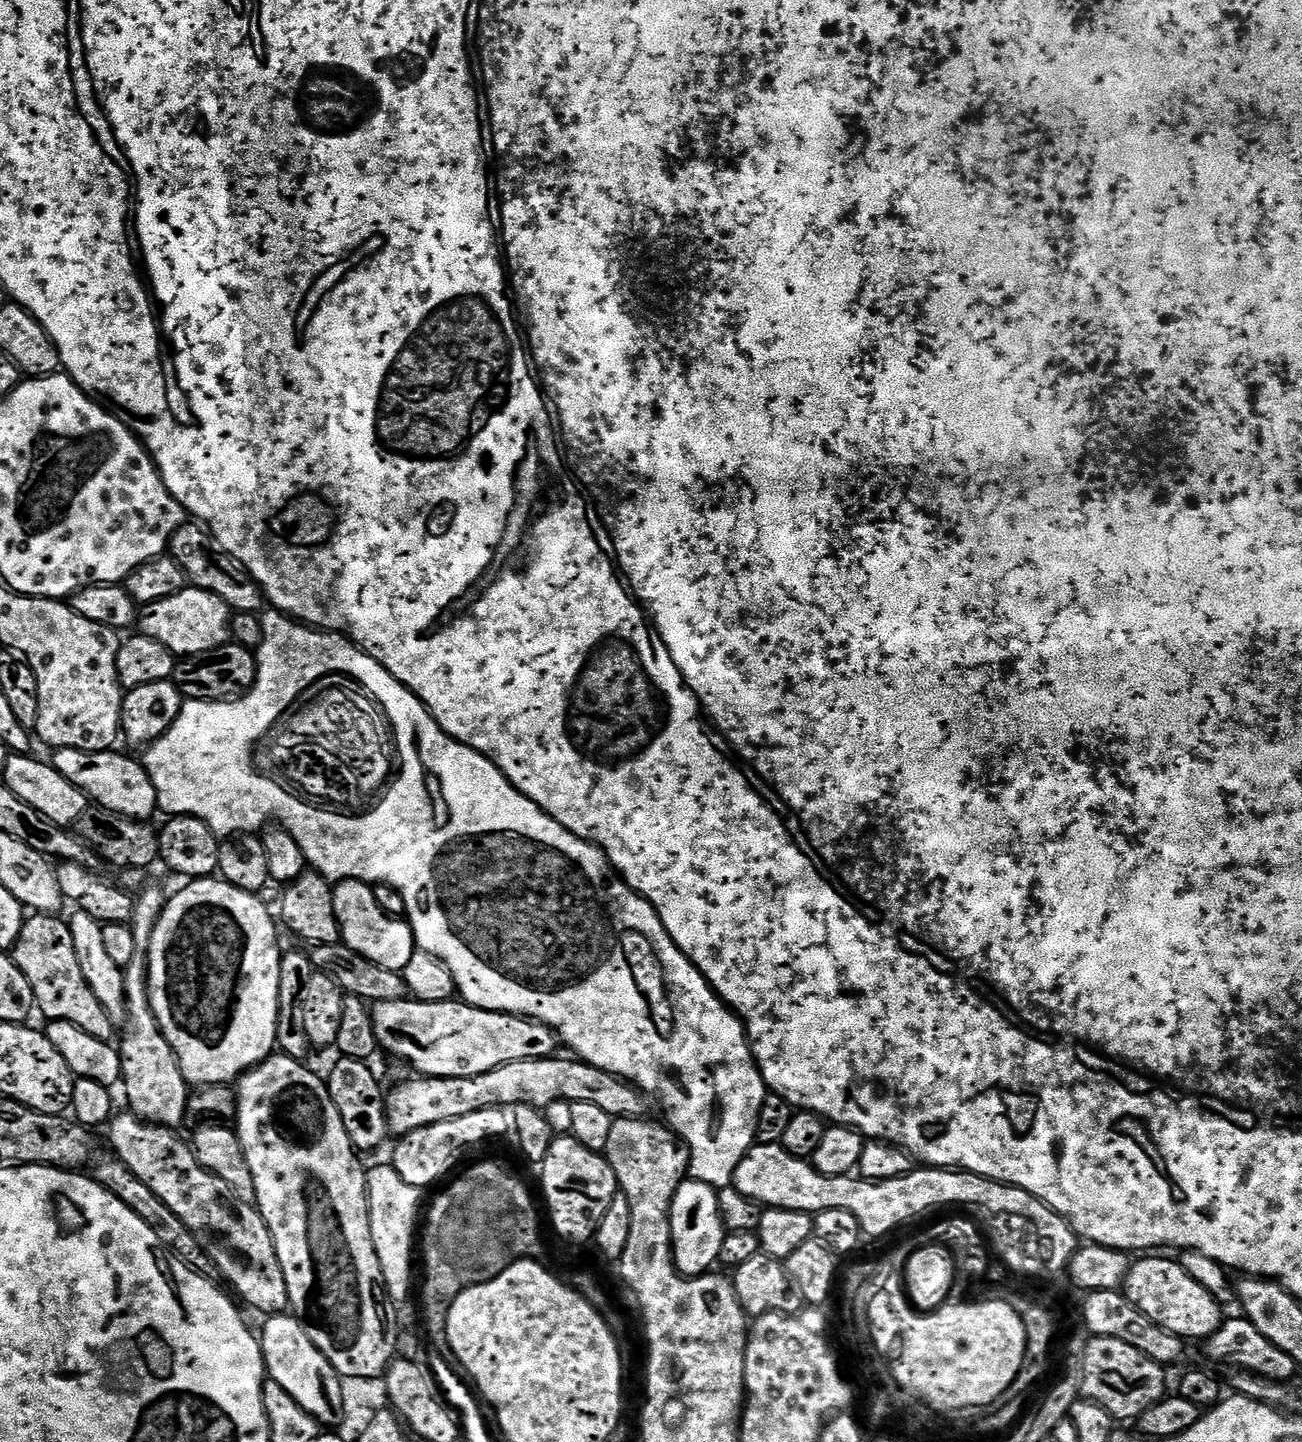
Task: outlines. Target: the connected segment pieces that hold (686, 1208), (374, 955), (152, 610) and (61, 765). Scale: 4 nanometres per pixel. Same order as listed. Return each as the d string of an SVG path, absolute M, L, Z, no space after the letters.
M685 1178L678 1186L672 1203L672 1261L676 1263L676 1269L680 1275L689 1278L699 1278L709 1271L708 1268L720 1259L722 1242L726 1235L724 1220L720 1217L720 1207L716 1197L717 1189L711 1188L706 1182L698 1182L691 1178Z
M361 880L339 881L333 887L332 897L341 941L350 946L350 950L362 954L362 958L370 958L370 962L378 962L378 966L386 966L386 970L403 973L406 962L410 962L418 950L407 919L386 914L382 906L378 906L372 888Z
M186 586L162 602L150 602L138 612L138 632L141 636L162 642L177 658L202 654L218 646L229 643L233 613L226 602L201 588Z
M58 748L51 755L52 767L57 768L66 778L70 778L70 782L74 782L74 786L83 790L93 805L114 814L128 816L132 820L148 822L153 819L152 815L157 815L156 791L139 759L131 760L130 757L123 756L120 750L87 752Z

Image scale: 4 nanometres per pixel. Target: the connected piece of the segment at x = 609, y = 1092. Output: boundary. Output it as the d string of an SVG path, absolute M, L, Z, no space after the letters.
M553 1054L546 1058L537 1060L523 1060L522 1062L510 1062L506 1066L498 1066L486 1074L478 1074L470 1078L438 1078L437 1076L420 1076L408 1080L405 1084L397 1086L393 1092L389 1091L386 1096L386 1109L388 1131L393 1137L399 1138L422 1126L428 1126L434 1122L444 1122L450 1118L460 1118L462 1114L472 1114L474 1110L486 1108L511 1109L517 1104L529 1104L543 1110L550 1106L550 1102L568 1100L574 1102L590 1102L593 1106L599 1106L606 1110L613 1118L630 1116L633 1118L644 1118L649 1115L649 1097L634 1084L621 1080L620 1077L610 1074L606 1070L598 1070L598 1066L590 1066L585 1060L579 1058L568 1058L563 1060L560 1054Z

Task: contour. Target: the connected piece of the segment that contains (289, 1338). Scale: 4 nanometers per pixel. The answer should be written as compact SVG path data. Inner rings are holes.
M272 1314L265 1320L268 1321L264 1324L264 1333L259 1333L258 1339L264 1351L267 1375L278 1382L278 1386L282 1386L282 1390L286 1390L286 1394L290 1394L290 1398L294 1398L294 1402L298 1402L298 1406L302 1406L302 1410L306 1410L306 1414L310 1414L319 1424L338 1425L343 1415L341 1376L334 1366L330 1366L318 1346L306 1338L306 1330L295 1316Z

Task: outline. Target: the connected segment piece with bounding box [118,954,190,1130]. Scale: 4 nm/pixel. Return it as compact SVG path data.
M137 954L123 969L128 1016L124 1041L118 1044L120 1076L124 1080L124 1096L132 1115L150 1124L173 1130L186 1120L190 1085L184 1081L178 1058L160 1032L158 1022L148 1001L148 966L143 955Z

